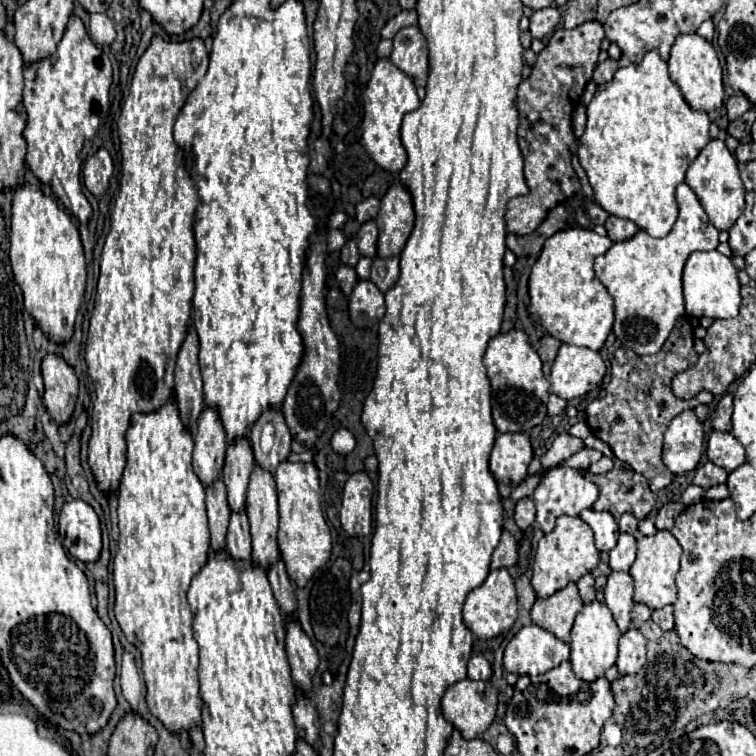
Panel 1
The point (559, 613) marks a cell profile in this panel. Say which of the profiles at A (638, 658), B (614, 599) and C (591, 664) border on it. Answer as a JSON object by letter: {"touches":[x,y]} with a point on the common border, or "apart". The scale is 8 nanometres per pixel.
{"A":"apart","B":"apart","C":{"touches":[573,623]}}

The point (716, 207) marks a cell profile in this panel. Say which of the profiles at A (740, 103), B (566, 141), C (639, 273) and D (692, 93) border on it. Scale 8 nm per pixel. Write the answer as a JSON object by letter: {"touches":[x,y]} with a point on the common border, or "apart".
{"A":"apart","B":"apart","C":{"touches":[702,206]},"D":"apart"}

